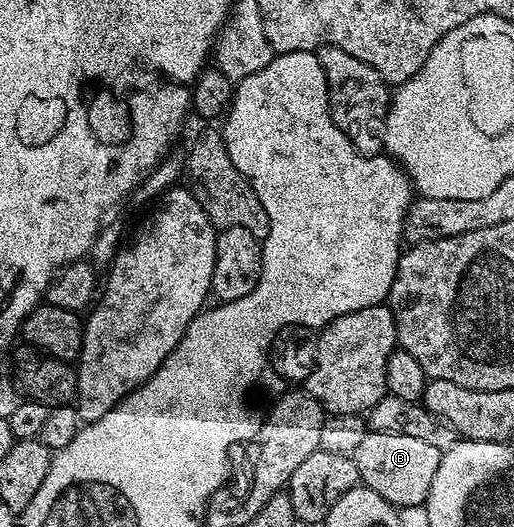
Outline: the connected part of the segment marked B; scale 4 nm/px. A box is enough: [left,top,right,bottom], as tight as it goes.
[352,430,443,508]

